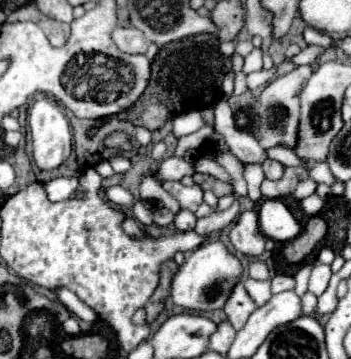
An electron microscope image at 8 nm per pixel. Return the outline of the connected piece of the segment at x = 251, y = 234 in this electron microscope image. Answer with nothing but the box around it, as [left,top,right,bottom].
[230,211,266,257]

